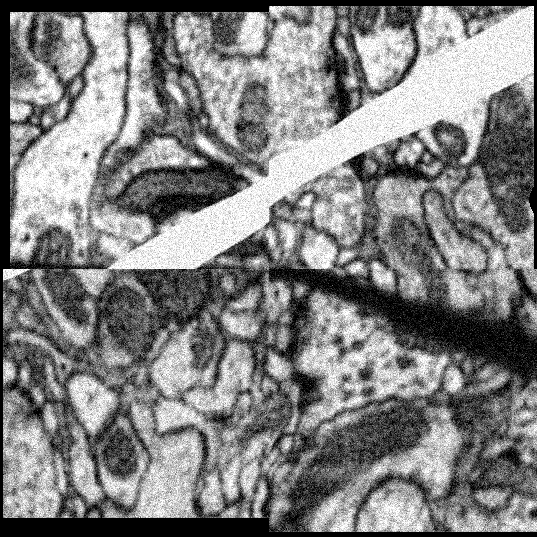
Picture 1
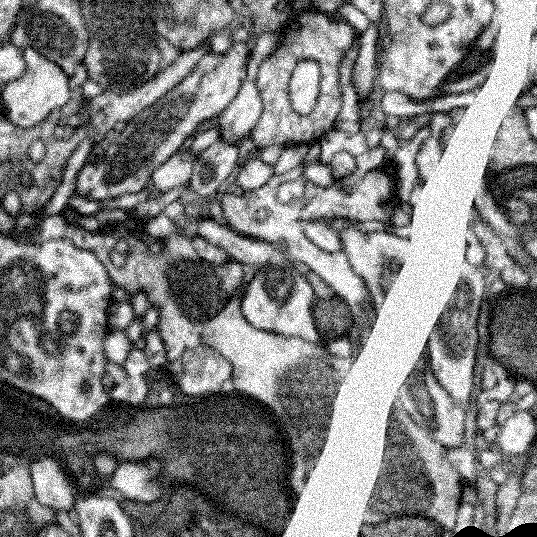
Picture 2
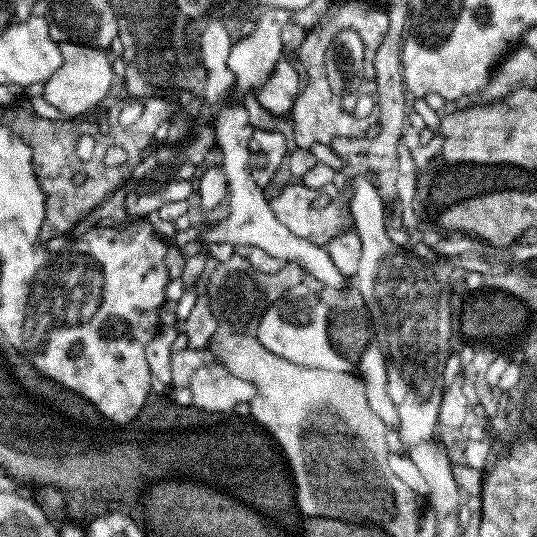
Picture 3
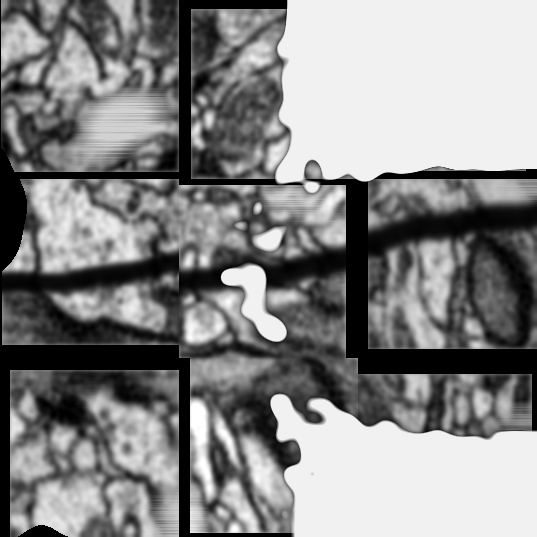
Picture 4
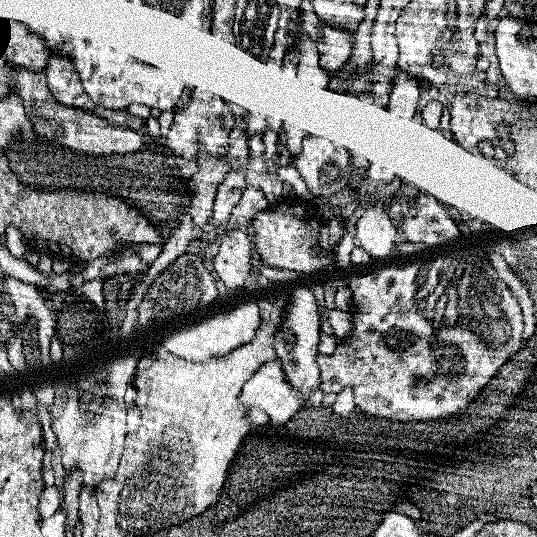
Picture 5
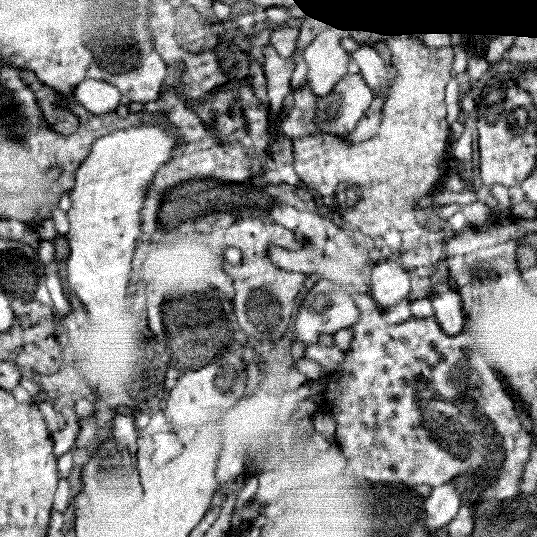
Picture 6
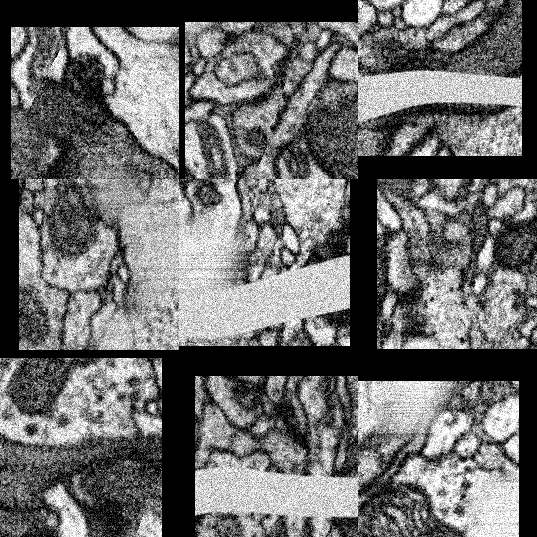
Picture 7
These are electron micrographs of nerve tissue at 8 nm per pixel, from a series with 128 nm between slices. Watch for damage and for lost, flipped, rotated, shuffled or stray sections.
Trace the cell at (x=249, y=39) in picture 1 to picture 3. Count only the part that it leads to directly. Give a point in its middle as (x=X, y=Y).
(x=279, y=98)

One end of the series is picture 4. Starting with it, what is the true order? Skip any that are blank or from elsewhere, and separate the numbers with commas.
4, 2, 3, 5, 7, 6, 1

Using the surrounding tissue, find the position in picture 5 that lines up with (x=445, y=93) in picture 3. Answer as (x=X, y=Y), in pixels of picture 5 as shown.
(x=140, y=97)

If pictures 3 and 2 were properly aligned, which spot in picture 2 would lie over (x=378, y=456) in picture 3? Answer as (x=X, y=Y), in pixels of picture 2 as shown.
(x=415, y=451)

